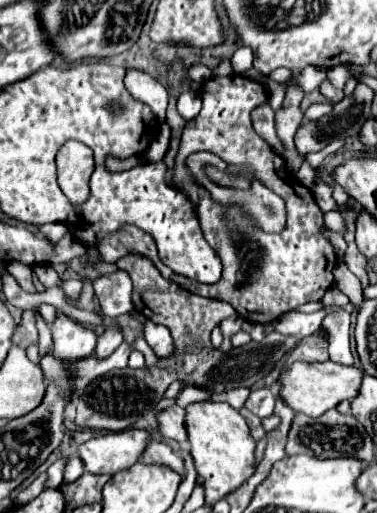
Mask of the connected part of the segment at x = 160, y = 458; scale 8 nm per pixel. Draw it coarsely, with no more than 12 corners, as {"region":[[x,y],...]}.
{"region":[[166,443],[148,445],[142,463],[186,475],[182,457]]}

